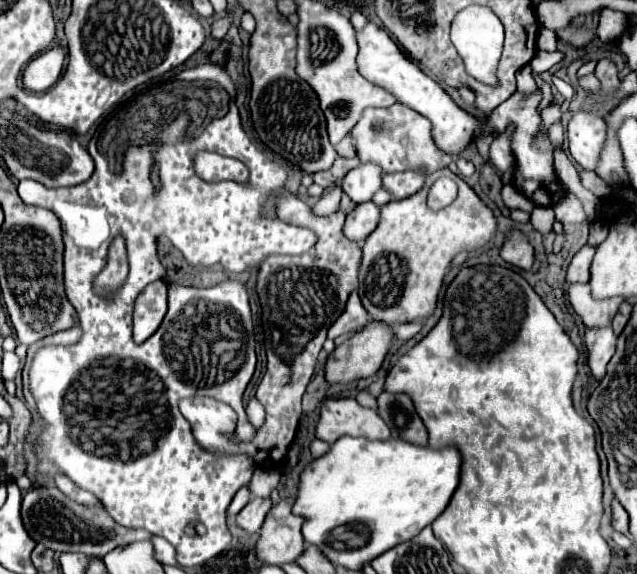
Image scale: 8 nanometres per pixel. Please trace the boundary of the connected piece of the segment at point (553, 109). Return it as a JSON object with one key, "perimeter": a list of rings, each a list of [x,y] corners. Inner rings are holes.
{"perimeter":[[[551,102],[549,106],[545,106],[545,108],[541,110],[541,118],[543,118],[543,126],[545,126],[545,130],[547,130],[553,122],[557,122],[557,120],[561,118],[561,106],[559,106],[557,102]]]}

